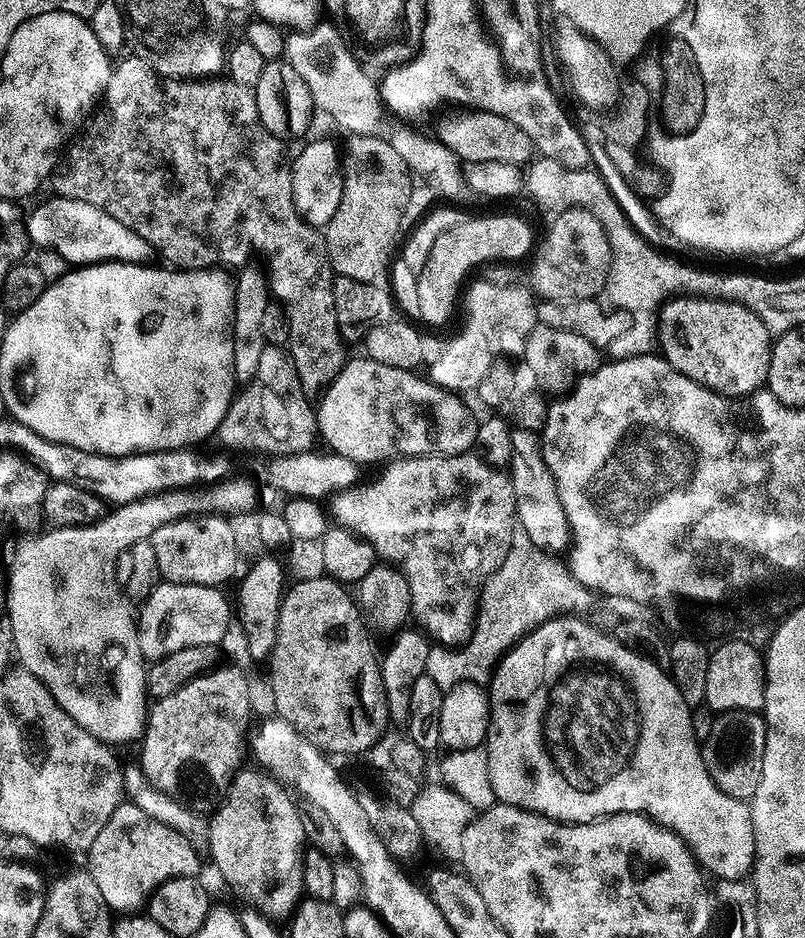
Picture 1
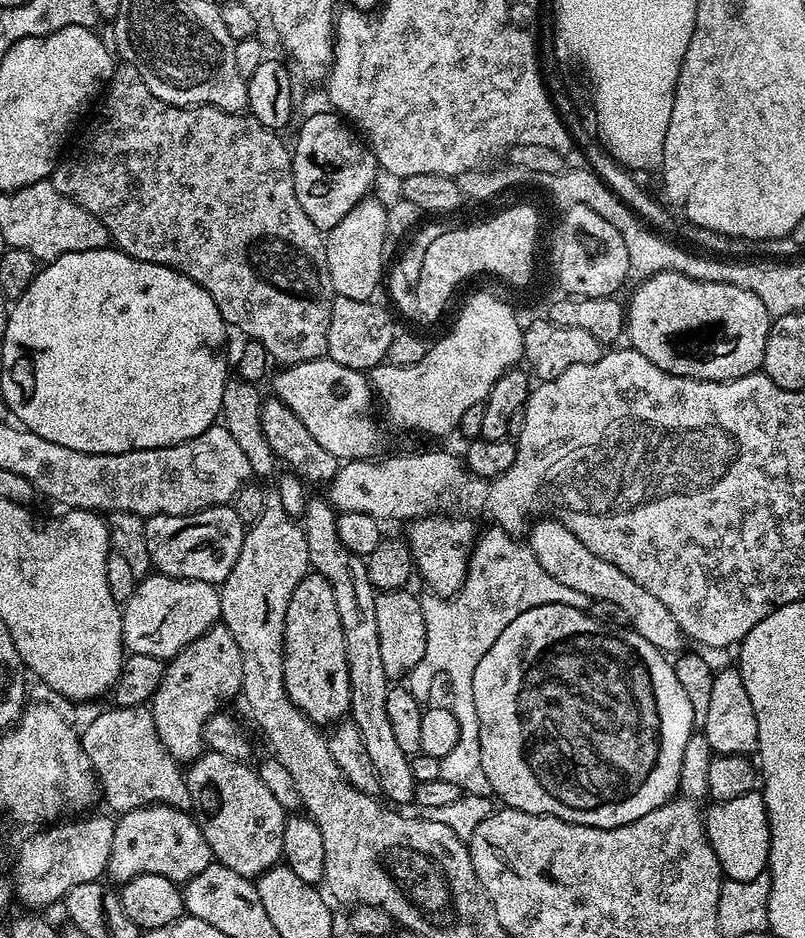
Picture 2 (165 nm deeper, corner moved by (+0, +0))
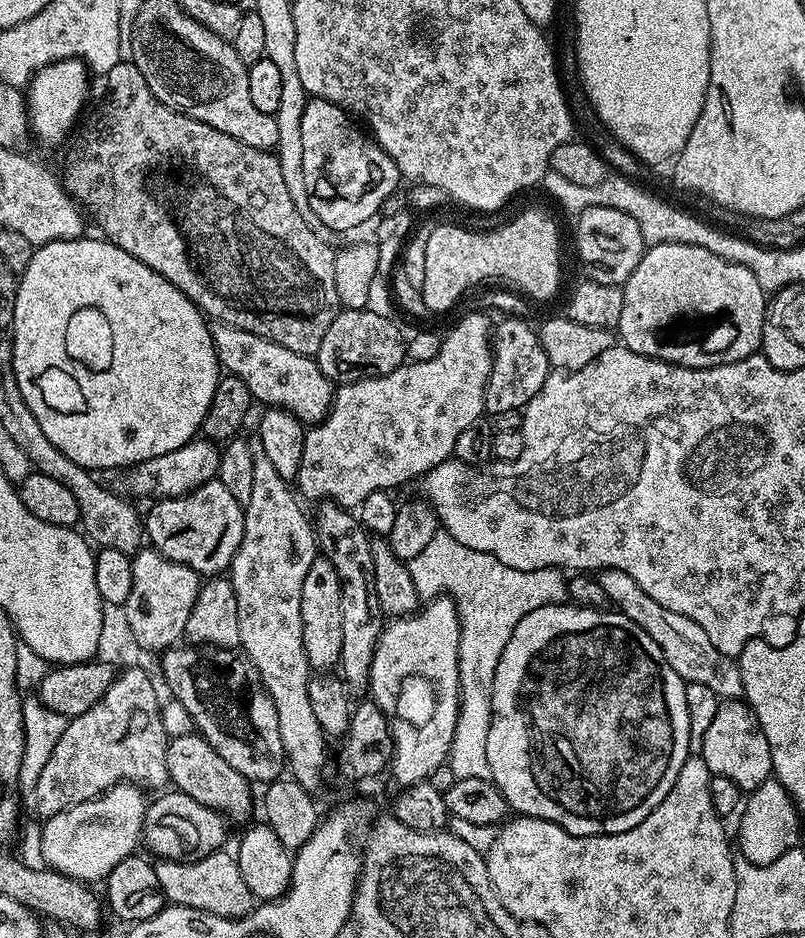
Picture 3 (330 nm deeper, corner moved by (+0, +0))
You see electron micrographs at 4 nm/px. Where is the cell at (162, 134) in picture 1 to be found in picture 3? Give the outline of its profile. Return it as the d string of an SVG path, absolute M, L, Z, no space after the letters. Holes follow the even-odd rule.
M131 62L116 64L114 70L107 72L106 80L108 93L105 94L104 101L97 106L96 113L88 121L83 121L84 129L82 124L75 133L76 141L74 136L67 145L68 157L64 160L62 182L69 195L82 205L90 216L92 214L96 218L104 231L101 233L107 239L126 250L126 254L138 258L138 262L150 266L150 270L162 274L162 278L166 278L174 286L178 286L178 290L182 290L186 298L193 300L205 317L228 324L231 328L241 328L250 334L258 334L270 342L278 342L286 346L286 350L294 350L294 354L315 357L318 346L322 346L322 338L326 338L326 330L330 330L330 322L334 322L336 313L341 311L338 290L334 286L336 252L323 240L325 237L311 229L298 214L297 207L290 199L290 190L286 190L286 182L282 179L279 158L272 152L246 146L238 142L238 138L222 134L222 130L214 130L214 126L206 126L206 122L198 122L184 112L167 108L161 100L154 98L150 86L146 86L146 78L142 78L136 65Z

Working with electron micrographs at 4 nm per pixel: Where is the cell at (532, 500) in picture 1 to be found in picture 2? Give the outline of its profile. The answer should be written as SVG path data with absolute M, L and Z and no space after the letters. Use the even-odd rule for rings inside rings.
M540 519L544 520L531 525L532 533L530 528L526 544L532 549L542 570L546 570L546 574L550 574L554 582L562 582L562 586L570 586L572 592L579 590L589 601L614 602L621 610L626 610L632 631L642 634L642 638L646 638L659 652L680 654L685 651L684 632L678 626L678 622L674 622L670 610L666 610L666 606L662 606L662 602L658 602L658 598L654 598L650 590L642 590L642 586L638 586L638 582L630 578L630 574L622 574L622 570L618 570L614 562L606 562L606 558L598 558L598 554L594 554L574 533L566 530L566 526L560 520Z

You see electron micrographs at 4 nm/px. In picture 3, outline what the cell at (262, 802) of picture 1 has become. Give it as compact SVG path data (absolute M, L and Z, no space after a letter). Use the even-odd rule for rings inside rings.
M193 734L171 737L166 750L166 770L175 791L190 794L194 802L212 808L231 823L233 820L239 826L244 826L253 819L253 785L242 774L238 774L238 770L234 770L230 762L226 762L226 758L222 758L218 750L214 750L214 746L206 743L203 736Z

